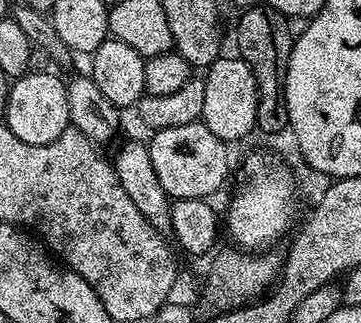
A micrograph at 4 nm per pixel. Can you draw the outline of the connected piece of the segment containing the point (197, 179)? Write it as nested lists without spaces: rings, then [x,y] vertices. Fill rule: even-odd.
[[[205,123],[174,125],[172,129],[152,132],[151,138],[153,140],[147,143],[151,165],[159,177],[159,185],[163,185],[170,200],[183,197],[209,199],[224,185],[229,175],[230,148],[224,139],[215,137]]]

